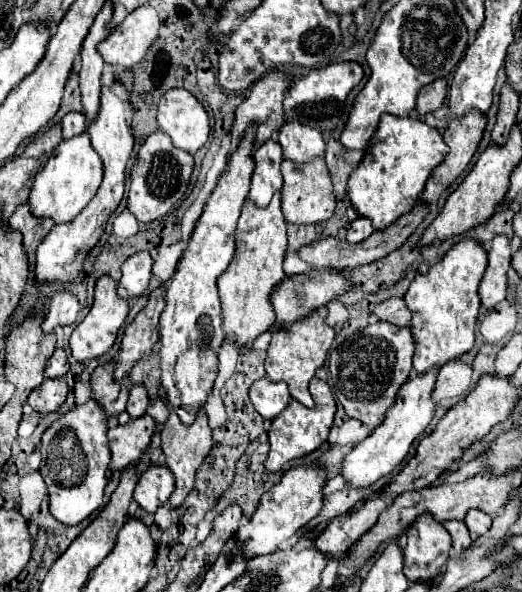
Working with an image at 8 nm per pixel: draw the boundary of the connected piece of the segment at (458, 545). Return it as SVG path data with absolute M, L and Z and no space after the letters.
M449 520L443 524L445 530L451 534L451 540L453 540L453 550L455 552L463 552L471 546L471 538L469 538L469 532L467 532L467 526L459 520Z

